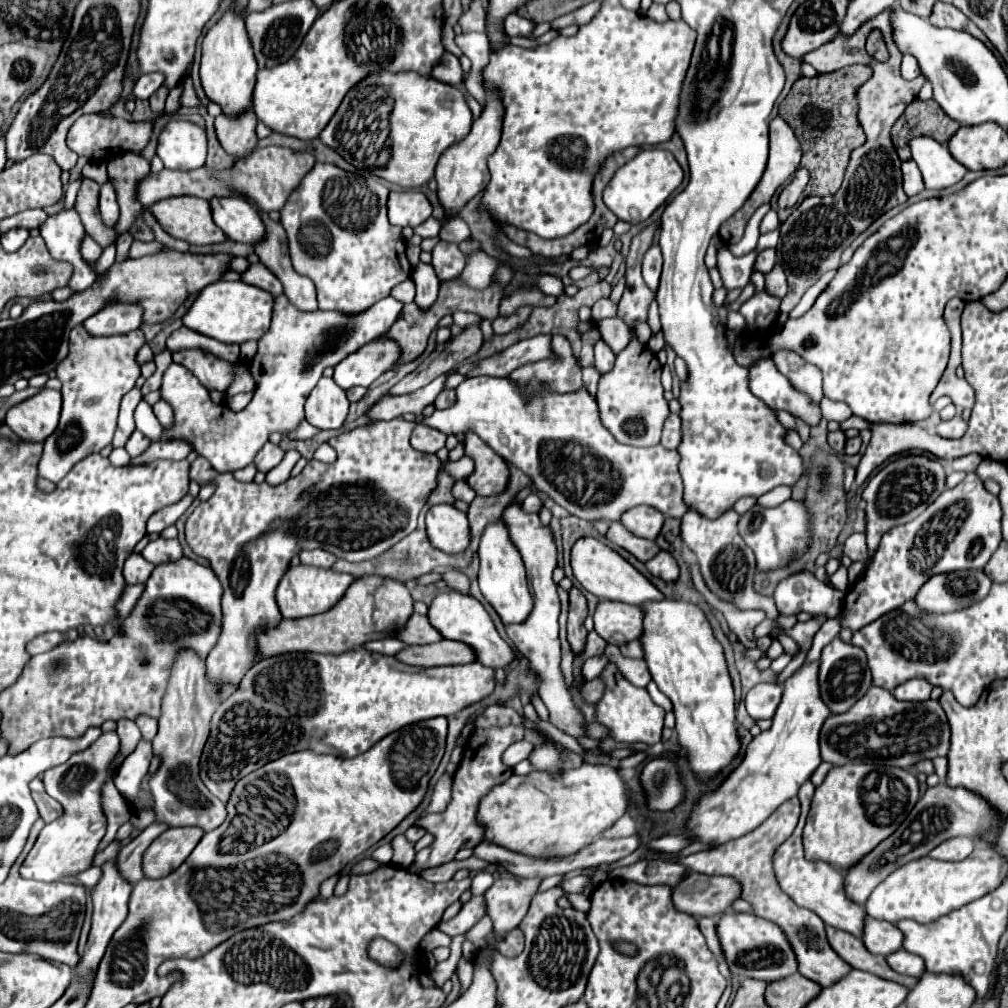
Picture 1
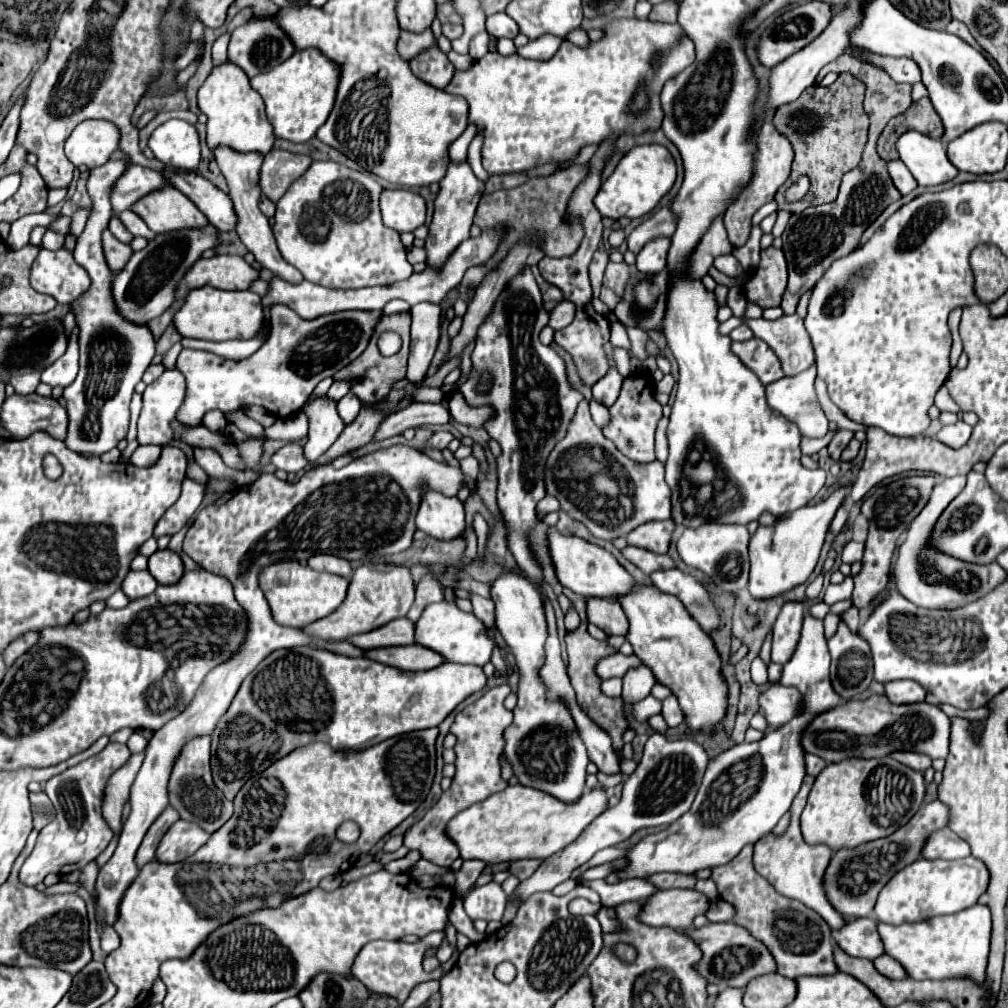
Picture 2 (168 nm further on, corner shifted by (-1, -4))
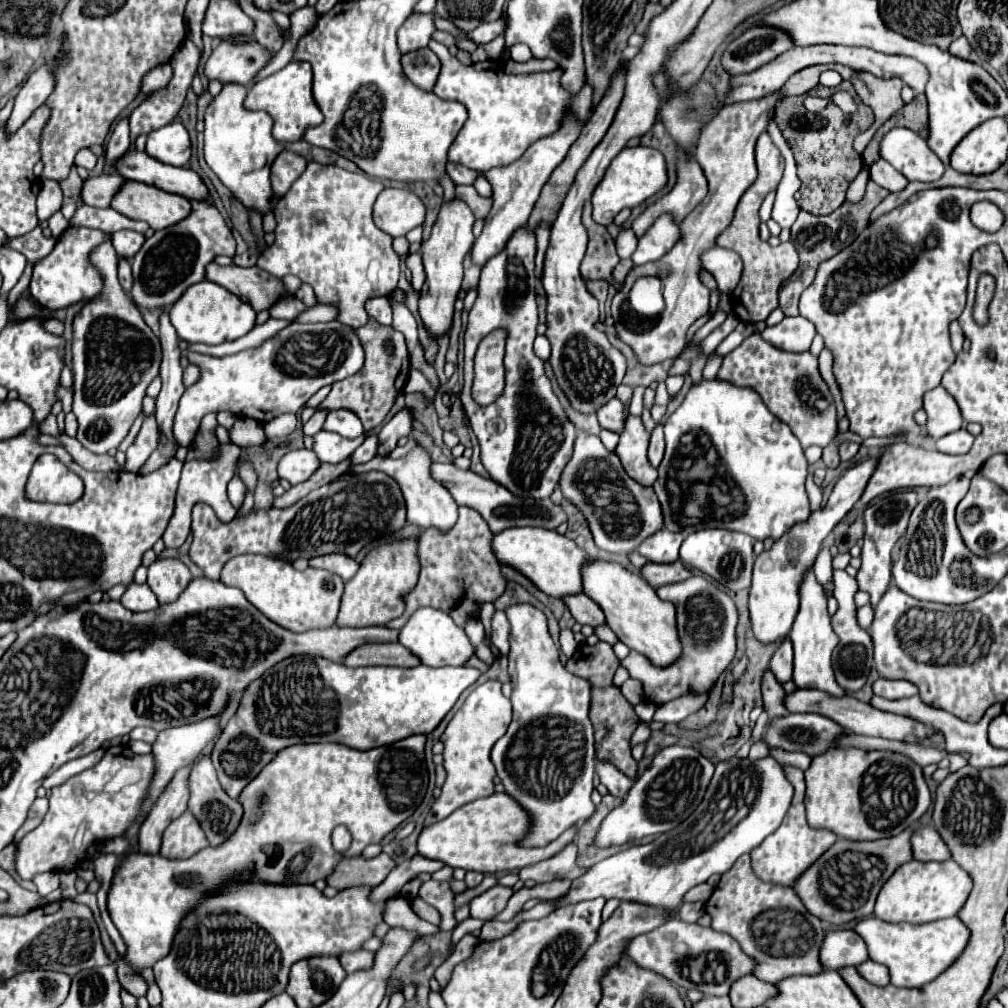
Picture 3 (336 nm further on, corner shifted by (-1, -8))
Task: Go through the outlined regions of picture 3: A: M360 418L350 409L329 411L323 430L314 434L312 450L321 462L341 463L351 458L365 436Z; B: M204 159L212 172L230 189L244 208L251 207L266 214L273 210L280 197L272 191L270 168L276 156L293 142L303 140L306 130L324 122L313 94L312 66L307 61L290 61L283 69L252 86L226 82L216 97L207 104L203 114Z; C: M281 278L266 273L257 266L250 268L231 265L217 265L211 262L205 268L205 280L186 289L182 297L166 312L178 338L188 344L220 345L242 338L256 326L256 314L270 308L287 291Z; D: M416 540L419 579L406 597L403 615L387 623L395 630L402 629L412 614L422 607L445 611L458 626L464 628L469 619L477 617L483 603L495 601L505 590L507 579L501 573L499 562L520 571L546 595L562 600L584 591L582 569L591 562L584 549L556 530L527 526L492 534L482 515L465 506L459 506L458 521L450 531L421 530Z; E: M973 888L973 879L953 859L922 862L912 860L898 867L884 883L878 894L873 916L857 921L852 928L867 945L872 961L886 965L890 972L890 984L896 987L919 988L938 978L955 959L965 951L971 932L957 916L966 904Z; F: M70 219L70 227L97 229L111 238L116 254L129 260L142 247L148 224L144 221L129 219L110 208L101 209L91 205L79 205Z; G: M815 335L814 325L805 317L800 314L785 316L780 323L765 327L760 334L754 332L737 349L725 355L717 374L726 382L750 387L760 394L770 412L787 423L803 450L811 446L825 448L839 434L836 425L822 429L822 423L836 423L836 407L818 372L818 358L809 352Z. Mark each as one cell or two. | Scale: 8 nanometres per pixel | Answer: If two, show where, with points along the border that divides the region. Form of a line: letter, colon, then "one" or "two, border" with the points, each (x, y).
A: two, border (323, 430), (332, 430), (347, 438), (361, 438)
B: two, border (248, 87), (244, 105), (247, 108), (263, 110), (273, 121), (272, 135), (287, 145)
C: two, border (205, 280), (210, 280), (223, 286), (247, 302), (256, 312)
D: two, border (494, 534), (491, 540), (491, 548), (499, 561)
E: two, border (873, 916), (887, 922), (904, 921), (914, 924), (942, 917), (956, 916)
F: two, border (142, 234), (133, 229), (120, 229), (108, 235)
G: two, border (758, 334), (781, 350), (789, 352), (808, 351)

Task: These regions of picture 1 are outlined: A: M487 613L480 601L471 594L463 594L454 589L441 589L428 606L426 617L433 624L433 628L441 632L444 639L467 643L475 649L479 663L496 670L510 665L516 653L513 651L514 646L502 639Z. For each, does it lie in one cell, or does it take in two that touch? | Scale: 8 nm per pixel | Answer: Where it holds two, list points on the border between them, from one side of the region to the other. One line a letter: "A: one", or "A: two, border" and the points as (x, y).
A: one

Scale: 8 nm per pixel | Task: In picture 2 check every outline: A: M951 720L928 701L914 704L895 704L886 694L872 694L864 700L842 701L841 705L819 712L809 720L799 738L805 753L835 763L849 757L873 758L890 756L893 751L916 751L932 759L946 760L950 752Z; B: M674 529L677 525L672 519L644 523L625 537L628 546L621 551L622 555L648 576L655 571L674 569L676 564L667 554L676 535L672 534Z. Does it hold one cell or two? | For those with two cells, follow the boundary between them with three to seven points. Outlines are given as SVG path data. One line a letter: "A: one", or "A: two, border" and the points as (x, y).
A: one
B: two, border (628, 546), (638, 546), (652, 552), (666, 554)

